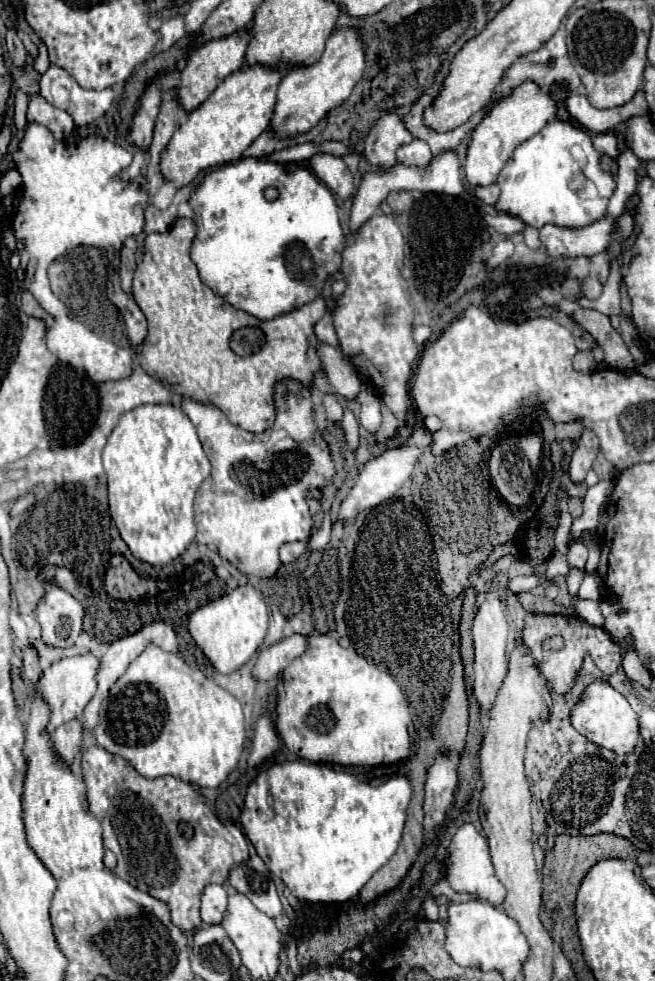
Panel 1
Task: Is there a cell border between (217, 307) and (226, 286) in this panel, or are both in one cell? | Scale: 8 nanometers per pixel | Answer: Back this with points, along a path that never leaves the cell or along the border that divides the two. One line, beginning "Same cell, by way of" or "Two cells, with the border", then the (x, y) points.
Two cells, with the border (194, 264), (198, 267), (200, 278), (206, 286), (209, 286), (218, 296), (224, 298), (228, 304), (232, 304), (234, 308), (243, 310), (256, 318)

